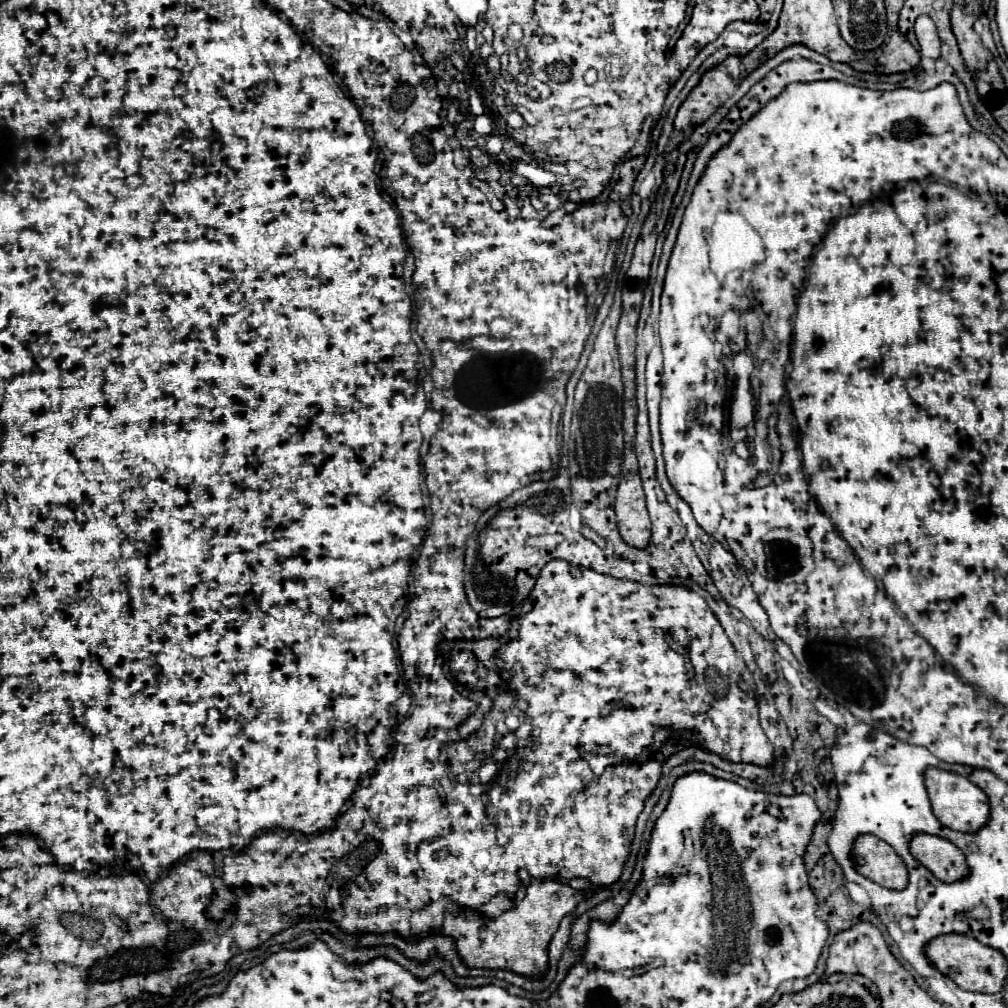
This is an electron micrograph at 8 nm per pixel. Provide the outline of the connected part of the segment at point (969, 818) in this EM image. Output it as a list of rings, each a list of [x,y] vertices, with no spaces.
[[[930,767],[926,771],[926,789],[930,795],[932,811],[942,825],[946,825],[954,831],[960,831],[960,833],[976,833],[988,823],[988,819],[990,819],[988,795],[978,785],[968,781],[966,777]]]

